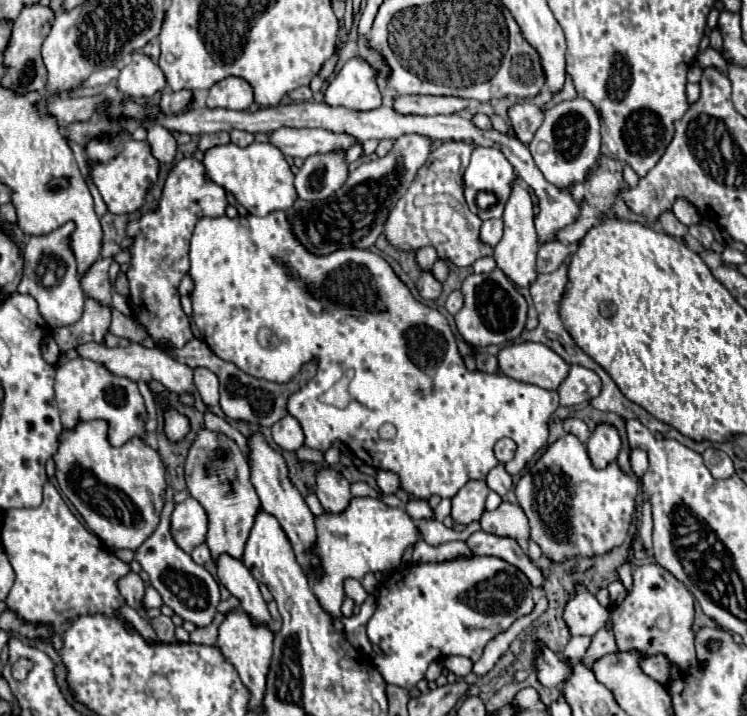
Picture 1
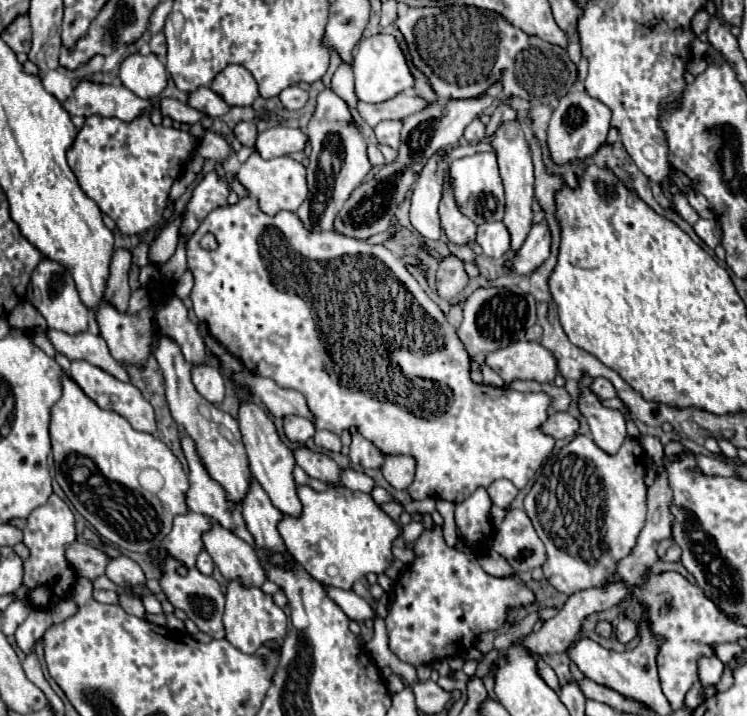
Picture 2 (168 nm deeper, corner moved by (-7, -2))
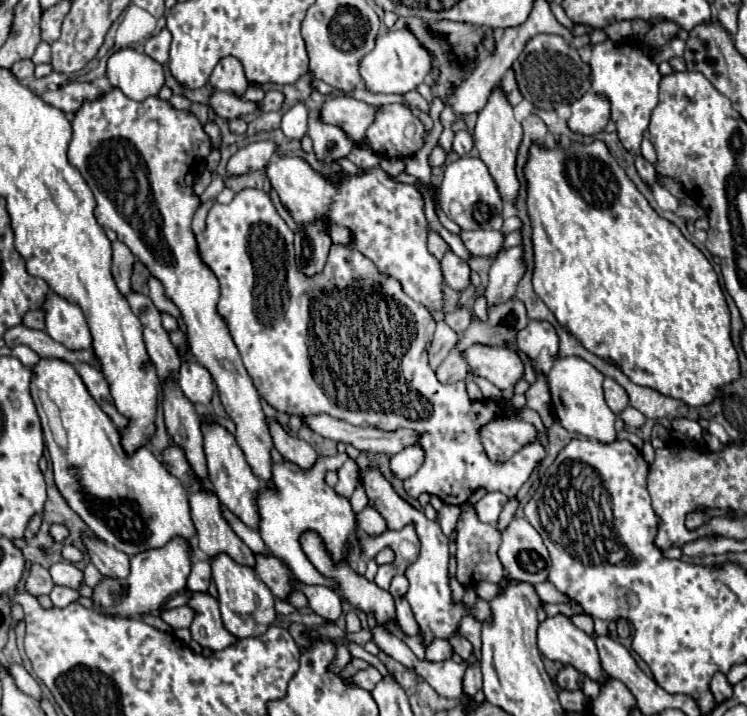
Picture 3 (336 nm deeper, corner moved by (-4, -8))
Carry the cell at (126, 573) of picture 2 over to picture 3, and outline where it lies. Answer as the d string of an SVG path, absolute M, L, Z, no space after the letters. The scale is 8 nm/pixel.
M84 538L84 544L88 548L88 556L92 564L108 578L126 578L130 574L130 558L116 550L114 546L108 546L102 540Z

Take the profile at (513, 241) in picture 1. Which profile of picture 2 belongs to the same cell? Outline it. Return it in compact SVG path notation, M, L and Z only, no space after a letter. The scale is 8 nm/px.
M517 120L501 124L499 130L491 138L491 148L497 154L499 174L501 174L503 186L505 186L507 206L505 206L503 224L507 226L507 230L511 234L511 250L515 252L523 244L523 240L527 238L527 234L533 226L531 224L531 220L533 220L533 212L531 212L531 204L533 204L533 162L531 162L531 150L527 146L523 126Z

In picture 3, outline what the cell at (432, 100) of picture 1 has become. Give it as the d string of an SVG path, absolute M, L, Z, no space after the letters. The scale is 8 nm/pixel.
M328 98L322 104L320 110L320 118L324 118L324 122L328 124L336 124L340 126L354 142L362 142L366 138L366 130L370 128L370 124L376 118L378 108L354 98Z

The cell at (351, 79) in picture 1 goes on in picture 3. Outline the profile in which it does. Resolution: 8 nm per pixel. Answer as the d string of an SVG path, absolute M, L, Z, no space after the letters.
M396 30L378 36L376 46L360 60L360 76L366 84L366 90L374 94L406 94L410 90L416 90L416 86L426 80L430 70L432 60L428 52L408 30Z

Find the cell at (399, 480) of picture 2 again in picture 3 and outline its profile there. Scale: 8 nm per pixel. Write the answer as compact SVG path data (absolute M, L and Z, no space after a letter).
M410 446L390 458L390 470L398 480L406 480L418 472L422 462L424 462L424 452L418 446Z

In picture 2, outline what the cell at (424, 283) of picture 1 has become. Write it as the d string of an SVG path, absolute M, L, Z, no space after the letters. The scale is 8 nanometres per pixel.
M453 254L441 258L439 272L437 272L437 290L439 290L441 298L445 298L445 300L455 298L457 294L463 292L467 282L469 282L469 276L465 272L463 260L459 260Z

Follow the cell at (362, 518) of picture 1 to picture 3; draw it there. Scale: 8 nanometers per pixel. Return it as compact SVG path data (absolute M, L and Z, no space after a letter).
M336 454L328 458L318 458L316 466L312 470L300 470L292 462L274 464L274 486L276 490L264 490L258 496L258 508L260 508L260 536L264 544L268 546L270 554L280 558L290 572L304 584L322 584L332 590L338 588L338 584L320 574L310 562L308 556L302 552L300 536L304 532L316 532L330 558L338 564L348 558L348 550L354 546L358 548L358 518L352 510L352 504L348 498L336 494L334 488L330 488L324 482L324 474L328 470L338 470L348 460L348 454Z

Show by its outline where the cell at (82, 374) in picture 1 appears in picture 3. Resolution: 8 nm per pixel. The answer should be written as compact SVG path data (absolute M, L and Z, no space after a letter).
M76 362L74 368L76 368L78 376L82 378L82 382L86 384L90 396L92 396L92 398L98 402L98 406L112 418L112 422L116 424L116 428L118 428L118 430L126 430L128 418L122 416L122 414L116 410L116 406L114 406L114 402L112 402L110 386L108 386L104 374L102 374L98 368L88 366L88 364L80 364L80 362Z

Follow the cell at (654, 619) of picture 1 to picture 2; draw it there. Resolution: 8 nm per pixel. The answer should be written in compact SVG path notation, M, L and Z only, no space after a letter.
M701 658L699 660L699 682L703 684L705 692L703 692L703 698L707 696L713 696L717 690L717 682L721 680L723 676L723 662L721 660L711 660L711 658Z

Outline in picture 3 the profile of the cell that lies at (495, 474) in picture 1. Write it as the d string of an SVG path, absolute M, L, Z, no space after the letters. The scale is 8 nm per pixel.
M488 492L482 500L478 500L476 504L476 512L478 512L478 518L486 524L496 524L498 522L498 516L504 508L504 504L508 502L508 496L502 494L502 492Z

